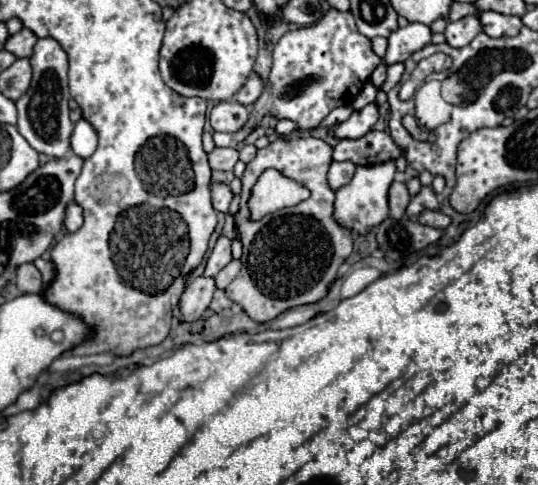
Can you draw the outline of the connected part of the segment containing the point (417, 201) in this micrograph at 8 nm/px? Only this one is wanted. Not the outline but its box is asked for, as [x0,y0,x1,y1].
[406,186,440,218]

